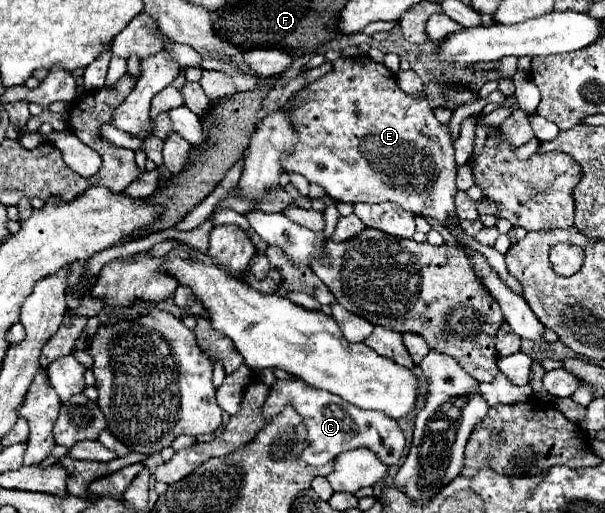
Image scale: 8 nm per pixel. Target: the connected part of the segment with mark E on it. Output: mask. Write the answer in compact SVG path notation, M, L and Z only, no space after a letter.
M353 56L353 58L339 58L333 62L333 70L327 72L325 76L317 78L315 82L311 82L309 86L305 86L301 92L297 92L291 102L289 102L289 118L291 118L291 126L293 130L297 132L297 144L291 148L289 154L285 154L281 158L281 168L283 172L291 174L301 174L305 176L309 182L315 182L319 184L327 196L331 196L333 200L337 202L351 202L351 204L357 204L357 202L397 202L401 204L403 210L411 210L413 214L421 214L421 216L431 216L439 222L445 224L447 218L457 218L455 214L455 194L457 194L457 186L455 186L455 174L457 174L457 164L455 164L455 158L453 158L453 144L451 144L451 136L449 136L449 130L447 126L443 126L431 106L427 104L425 98L409 98L409 94L405 94L397 82L395 82L395 76L391 74L389 68L385 68L383 64L377 64L375 60L371 60L369 56Z

